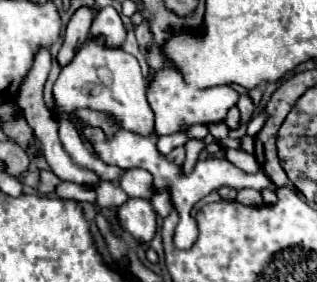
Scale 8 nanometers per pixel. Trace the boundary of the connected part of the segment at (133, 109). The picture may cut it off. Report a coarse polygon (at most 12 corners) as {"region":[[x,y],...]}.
{"region":[[86,39],[54,83],[58,119],[80,107],[154,131],[136,57]]}

